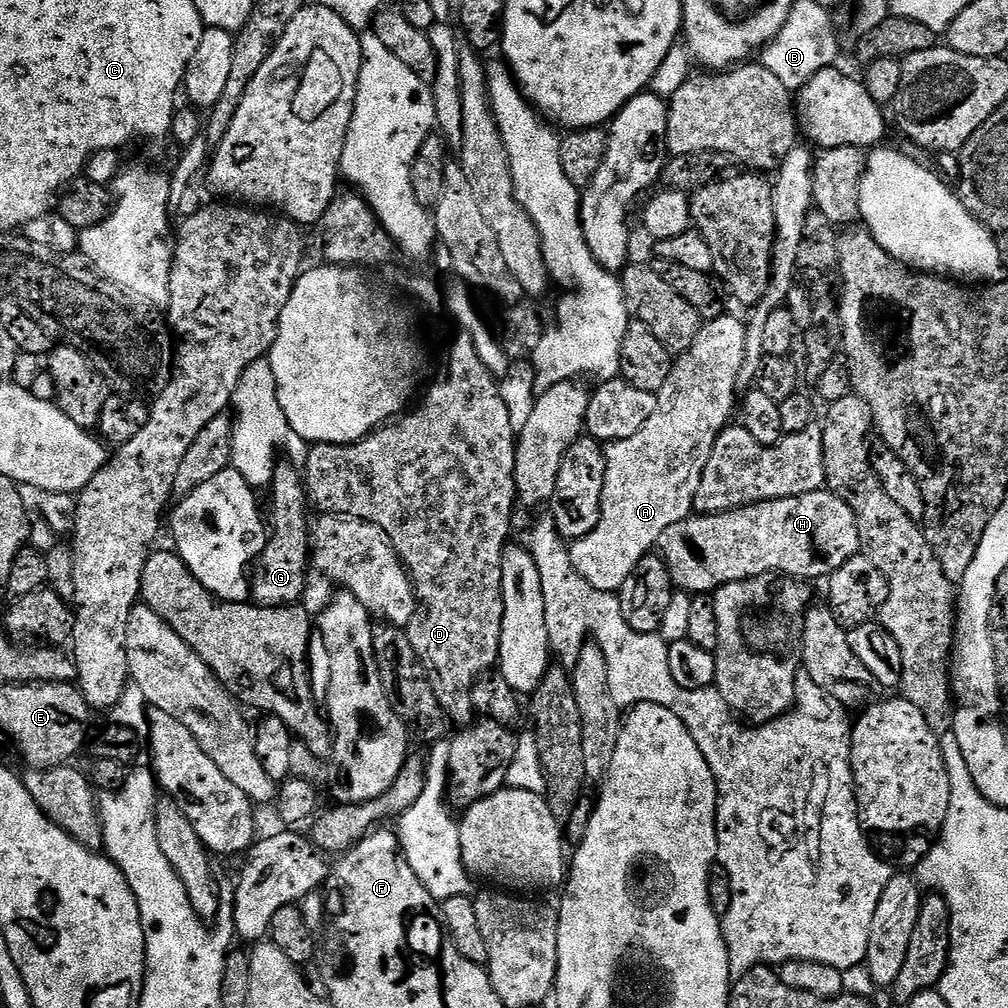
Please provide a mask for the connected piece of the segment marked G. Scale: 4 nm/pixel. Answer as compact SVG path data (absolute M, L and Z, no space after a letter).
M279 461L270 485L270 528L263 552L253 563L249 575L251 599L261 607L285 607L297 603L306 588L306 568L310 566L310 520L306 518L307 489L301 471Z

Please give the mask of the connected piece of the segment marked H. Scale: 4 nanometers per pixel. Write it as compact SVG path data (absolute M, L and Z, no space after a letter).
M823 488L818 491L807 492L806 494L791 496L790 498L770 499L759 504L747 504L744 508L735 508L729 512L716 512L712 516L705 516L703 514L687 516L682 522L674 522L674 526L669 526L666 530L662 530L658 552L659 555L663 556L664 565L667 566L668 572L672 576L672 583L679 591L681 588L682 591L688 592L687 594L712 594L718 588L725 588L728 584L733 584L739 580L749 580L759 575L775 574L792 576L796 579L803 579L810 582L814 578L821 578L822 580L838 570L840 566L850 561L852 557L861 551L861 548L860 528L854 523L852 506L831 490Z

